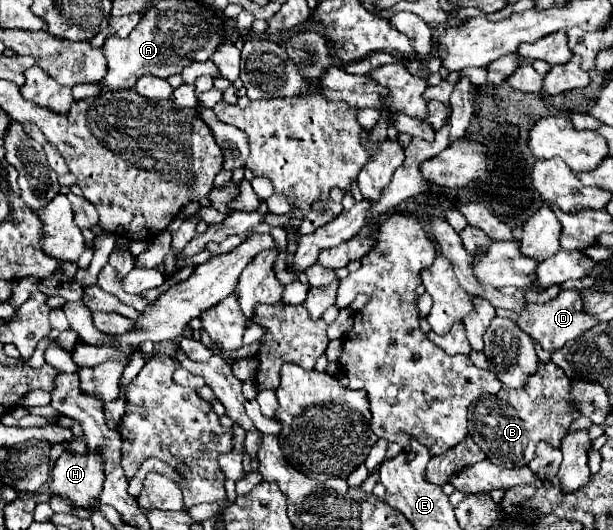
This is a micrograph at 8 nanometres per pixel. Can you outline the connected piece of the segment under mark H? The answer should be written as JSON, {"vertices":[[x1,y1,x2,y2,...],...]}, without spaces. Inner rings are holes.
{"vertices":[[87,450,87,454,61,454,51,472,51,496,59,494,75,502,79,508,93,504,103,486,103,458]]}

